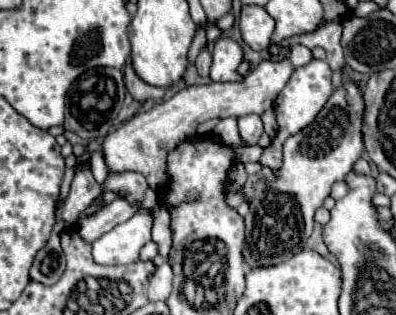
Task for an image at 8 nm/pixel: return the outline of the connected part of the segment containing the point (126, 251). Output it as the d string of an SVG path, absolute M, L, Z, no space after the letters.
M140 209L134 217L94 241L94 261L100 265L126 265L138 261L140 249L152 239L152 225L152 213Z

